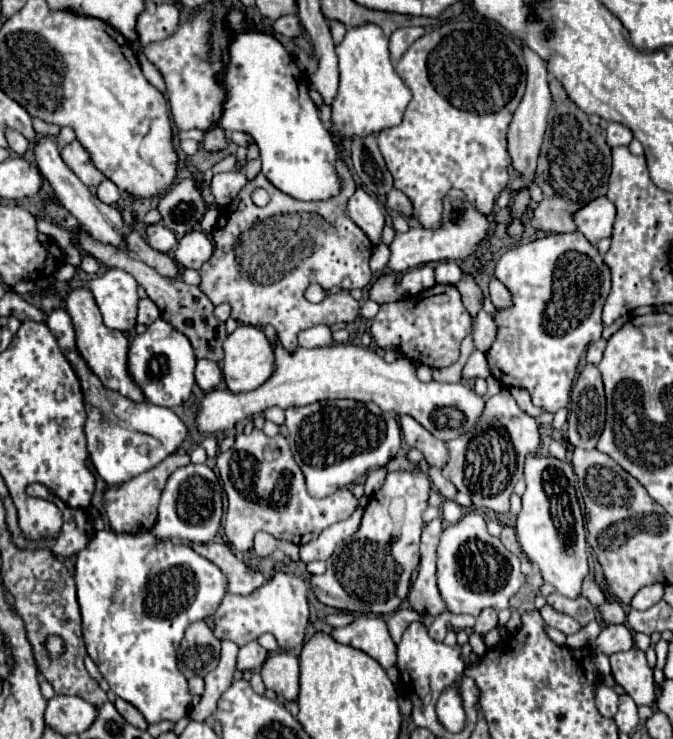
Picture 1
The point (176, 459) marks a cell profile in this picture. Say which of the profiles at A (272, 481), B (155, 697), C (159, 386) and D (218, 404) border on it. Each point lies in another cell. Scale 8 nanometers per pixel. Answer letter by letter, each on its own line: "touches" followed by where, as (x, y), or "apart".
A: apart
B: touches (125, 532)
C: apart
D: apart

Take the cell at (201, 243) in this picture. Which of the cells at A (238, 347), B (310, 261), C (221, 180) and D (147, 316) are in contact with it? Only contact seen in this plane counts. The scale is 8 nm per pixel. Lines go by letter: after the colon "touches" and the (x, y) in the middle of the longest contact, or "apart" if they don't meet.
A: apart
B: touches (211, 253)
C: apart
D: apart

